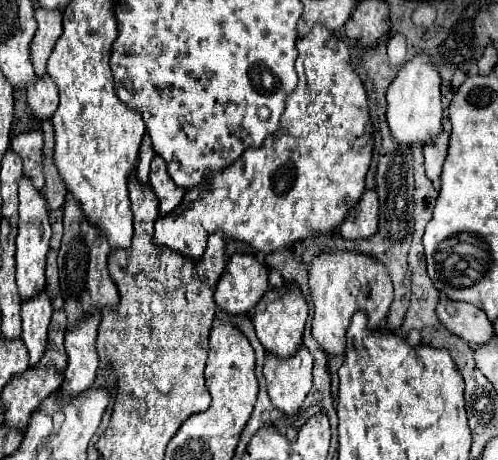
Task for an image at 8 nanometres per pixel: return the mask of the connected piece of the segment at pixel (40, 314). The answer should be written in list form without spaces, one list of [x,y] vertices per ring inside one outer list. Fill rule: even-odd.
[[[41,292],[35,296],[35,300],[27,300],[21,306],[21,318],[23,318],[23,334],[21,340],[25,342],[29,350],[29,366],[33,368],[45,354],[47,348],[47,326],[51,322],[51,300],[47,300],[47,294]]]

